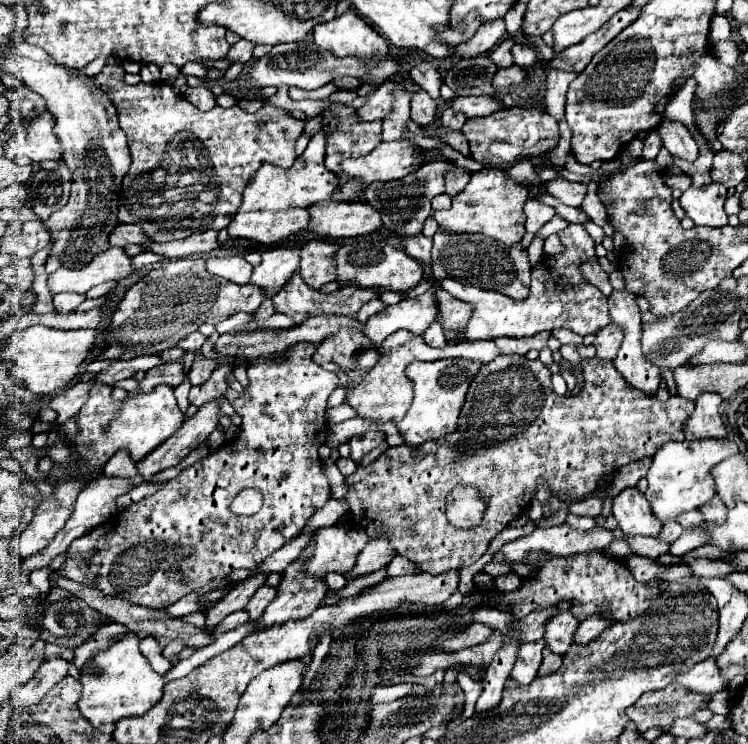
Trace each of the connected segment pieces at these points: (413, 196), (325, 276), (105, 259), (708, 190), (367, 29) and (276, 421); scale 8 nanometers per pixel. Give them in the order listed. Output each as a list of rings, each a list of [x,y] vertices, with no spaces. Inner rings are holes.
[[[450,161],[424,163],[420,169],[406,175],[404,179],[376,183],[376,187],[368,187],[368,191],[364,191],[364,199],[366,199],[366,203],[370,203],[372,207],[376,207],[380,211],[384,227],[388,227],[392,233],[396,233],[396,229],[398,229],[400,237],[418,235],[418,233],[422,233],[424,221],[432,213],[432,209],[430,209],[432,197],[444,193],[444,173],[450,167],[454,167],[454,163],[450,163]]]
[[[324,239],[308,241],[302,247],[302,261],[298,273],[312,289],[320,289],[324,283],[336,279],[336,261],[332,259],[332,255],[336,255],[338,247],[338,243]]]
[[[110,247],[108,251],[94,257],[92,263],[80,267],[80,269],[68,269],[60,267],[50,279],[48,287],[52,295],[62,291],[74,291],[74,293],[86,293],[88,289],[104,283],[104,281],[122,281],[134,273],[134,267],[130,265],[130,255],[124,253],[120,247]]]
[[[710,183],[698,189],[690,187],[680,197],[680,205],[686,211],[686,215],[696,225],[706,225],[706,227],[728,225],[724,201],[726,201],[726,187],[718,183]]]
[[[346,11],[328,23],[320,23],[312,35],[318,47],[332,51],[336,57],[370,57],[374,53],[388,53],[386,39],[354,11]]]
[[[298,343],[288,351],[290,355],[286,359],[266,361],[260,357],[248,367],[248,389],[230,399],[236,401],[236,413],[242,417],[240,435],[234,441],[166,481],[164,489],[156,495],[118,511],[100,527],[94,527],[88,535],[76,539],[76,543],[68,547],[68,559],[58,573],[134,605],[164,609],[188,593],[204,595],[214,589],[224,589],[232,571],[256,569],[266,557],[298,537],[306,521],[330,499],[330,485],[322,473],[318,447],[326,441],[326,401],[338,387],[338,375],[312,363],[312,355],[316,353],[316,345],[312,343]],[[246,487],[260,489],[264,495],[264,507],[252,517],[230,511],[230,503]]]

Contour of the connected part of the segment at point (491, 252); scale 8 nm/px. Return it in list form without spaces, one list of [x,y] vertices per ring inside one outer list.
[[[438,229],[432,247],[432,275],[436,281],[456,279],[480,289],[496,289],[512,299],[526,299],[530,287],[530,259],[520,243],[504,245],[482,235],[448,235]]]

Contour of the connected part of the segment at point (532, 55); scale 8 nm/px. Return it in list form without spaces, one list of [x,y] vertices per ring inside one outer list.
[[[516,43],[512,49],[512,55],[514,55],[514,63],[520,67],[532,67],[538,61],[538,53],[532,45]]]

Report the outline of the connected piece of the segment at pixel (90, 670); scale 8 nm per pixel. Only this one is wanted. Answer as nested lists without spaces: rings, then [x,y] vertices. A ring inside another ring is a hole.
[[[126,631],[108,649],[98,651],[82,665],[82,697],[78,701],[78,709],[92,723],[92,727],[118,723],[122,717],[128,715],[144,715],[160,701],[166,681],[150,667],[148,659],[138,651],[138,643],[140,637],[134,631]]]

